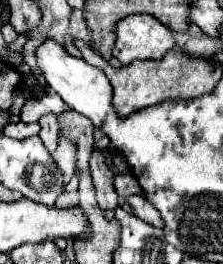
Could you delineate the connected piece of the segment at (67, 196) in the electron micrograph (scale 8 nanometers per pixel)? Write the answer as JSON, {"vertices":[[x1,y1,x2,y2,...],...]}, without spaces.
{"vertices":[[62,193,57,197,55,206,59,209,67,209,76,206,79,203,79,193]]}

